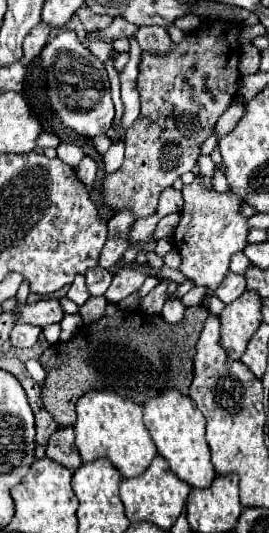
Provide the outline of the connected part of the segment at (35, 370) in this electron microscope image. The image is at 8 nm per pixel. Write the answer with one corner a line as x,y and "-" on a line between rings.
27,360
27,362
25,362
25,366
27,366
29,374
33,376
33,380
35,380
35,382
39,382
39,384
43,384
43,380
45,380
45,370
41,368
39,360

